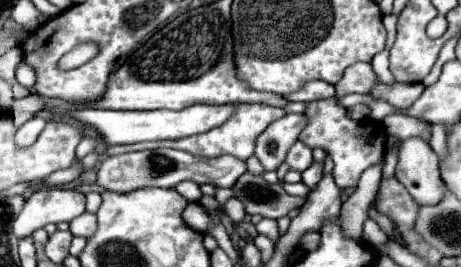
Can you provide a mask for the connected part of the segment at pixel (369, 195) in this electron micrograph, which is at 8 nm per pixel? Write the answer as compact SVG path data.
M382 163L366 169L360 177L356 191L342 205L342 213L340 213L342 231L346 237L352 237L360 243L364 241L362 239L362 223L368 219L368 209L376 197L380 175L382 175Z

